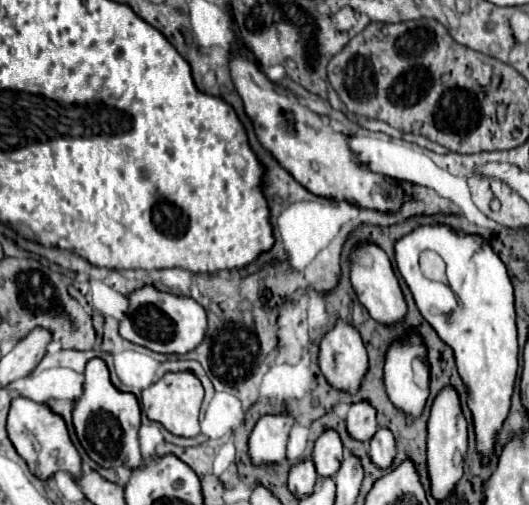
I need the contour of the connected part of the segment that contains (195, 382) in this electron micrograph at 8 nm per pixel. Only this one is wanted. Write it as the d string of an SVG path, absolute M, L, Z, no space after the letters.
M167 372L153 386L143 390L143 410L149 420L161 422L171 434L197 436L199 434L199 408L203 402L203 386L193 372Z

